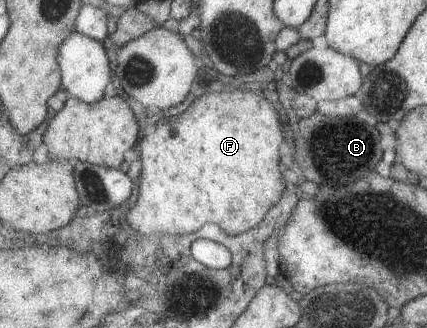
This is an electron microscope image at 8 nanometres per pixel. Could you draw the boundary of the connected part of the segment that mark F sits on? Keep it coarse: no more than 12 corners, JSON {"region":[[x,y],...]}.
{"region":[[206,92],[139,141],[146,235],[235,237],[284,197],[277,108]]}

